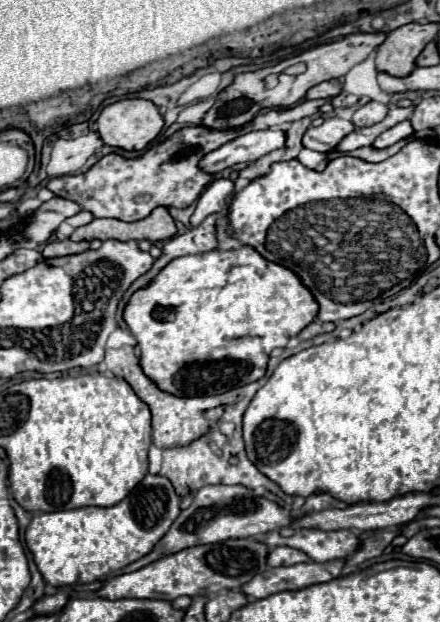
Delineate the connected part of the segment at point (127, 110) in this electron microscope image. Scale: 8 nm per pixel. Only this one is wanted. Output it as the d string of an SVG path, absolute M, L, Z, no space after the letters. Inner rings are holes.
M140 98L108 104L98 118L98 134L100 134L102 142L108 146L114 146L114 148L128 150L128 152L144 150L160 134L162 126L164 126L164 120L162 120L158 108L152 102L140 100Z

